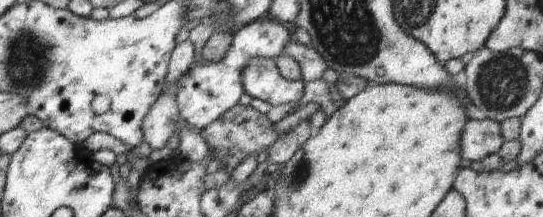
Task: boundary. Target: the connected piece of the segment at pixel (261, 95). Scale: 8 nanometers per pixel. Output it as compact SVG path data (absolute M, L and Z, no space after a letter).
M253 57L242 68L242 85L250 97L262 99L270 105L299 101L305 82L288 81L279 72L273 58Z

